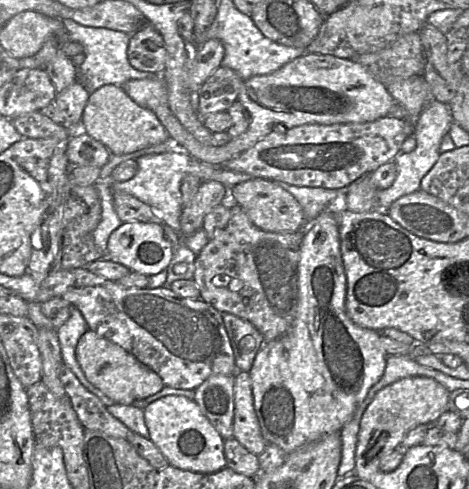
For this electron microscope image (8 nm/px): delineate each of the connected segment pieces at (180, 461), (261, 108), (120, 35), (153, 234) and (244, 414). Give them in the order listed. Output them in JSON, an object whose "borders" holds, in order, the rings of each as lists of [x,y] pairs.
{"borders":[[[[181,395],[162,397],[144,408],[144,419],[149,438],[170,465],[197,473],[215,473],[227,465],[225,439],[202,413],[195,400]]],[[[306,54],[271,74],[244,80],[237,100],[249,112],[250,125],[239,137],[219,146],[199,143],[186,131],[168,103],[157,106],[154,112],[178,148],[199,161],[222,165],[274,130],[285,131],[304,124],[367,123],[388,116],[396,106],[386,87],[365,67],[354,60],[327,54]]],[[[62,19],[61,21],[62,32],[67,34],[70,41],[77,42],[83,47],[85,59],[77,67],[77,81],[80,81],[89,93],[106,84],[121,86],[128,80],[162,75],[140,71],[130,65],[127,50],[131,34],[108,28],[84,26],[71,19]]],[[[130,221],[122,223],[111,233],[103,258],[124,265],[131,272],[151,276],[166,270],[172,257],[173,246],[161,224]]],[[[249,371],[237,372],[235,375],[233,437],[257,456],[266,448],[254,408]]]]}

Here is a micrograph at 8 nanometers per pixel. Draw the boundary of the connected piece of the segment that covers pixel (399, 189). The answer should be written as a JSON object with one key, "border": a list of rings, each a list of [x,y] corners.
{"border":[[[430,100],[426,103],[414,127],[413,136],[416,139],[416,147],[409,153],[399,153],[393,160],[397,166],[396,178],[390,187],[384,190],[378,190],[378,209],[376,210],[387,211],[391,204],[398,198],[420,189],[422,178],[434,166],[440,156],[442,138],[449,133],[452,123],[453,117],[449,104],[435,100]]]}

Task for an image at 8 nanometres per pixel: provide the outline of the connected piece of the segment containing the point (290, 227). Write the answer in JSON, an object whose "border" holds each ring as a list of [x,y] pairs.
{"border":[[[256,177],[229,188],[229,191],[230,198],[243,208],[250,221],[261,230],[291,233],[300,231],[306,222],[304,211],[299,202],[276,181]]]}

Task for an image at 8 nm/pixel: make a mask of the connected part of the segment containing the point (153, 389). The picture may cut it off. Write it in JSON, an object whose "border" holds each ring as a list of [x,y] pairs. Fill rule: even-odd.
{"border":[[[88,329],[76,346],[76,359],[87,380],[115,403],[132,405],[161,391],[165,384],[152,369],[114,342]]]}

